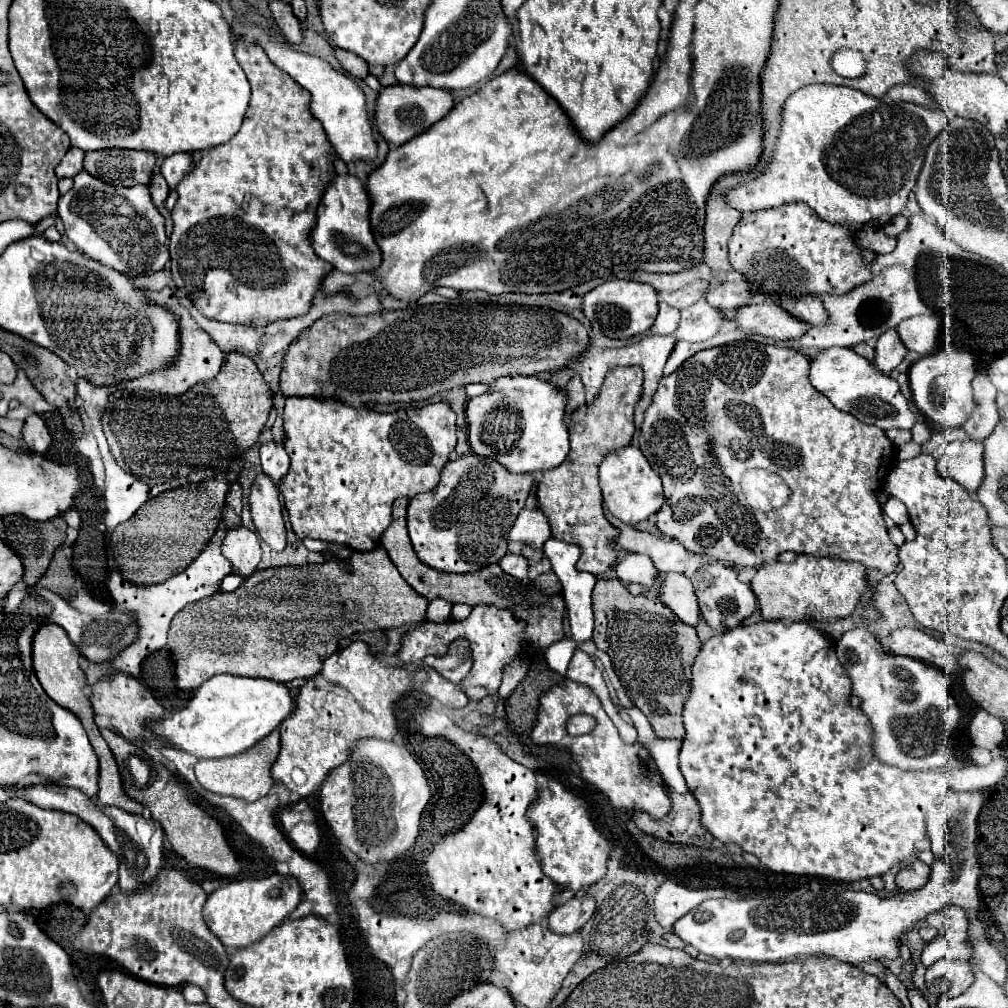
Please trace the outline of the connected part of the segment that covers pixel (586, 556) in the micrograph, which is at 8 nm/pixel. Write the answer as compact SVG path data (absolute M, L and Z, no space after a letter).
M617 367L609 371L595 401L591 405L581 405L571 415L573 419L571 425L577 421L585 423L587 427L585 433L579 435L573 431L573 427L569 429L571 451L565 463L561 463L555 469L543 471L543 479L537 483L539 509L549 519L553 537L567 543L581 545L583 549L577 563L579 571L589 571L597 575L597 573L605 573L615 563L617 553L609 545L613 543L613 535L617 533L617 529L603 515L603 507L601 507L603 497L601 497L597 469L601 459L609 451L631 443L631 437L635 433L633 409L641 397L641 389L643 389L641 385L643 385L641 367Z

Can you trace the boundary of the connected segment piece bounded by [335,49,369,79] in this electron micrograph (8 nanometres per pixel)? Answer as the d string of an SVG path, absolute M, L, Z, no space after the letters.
M337 49L335 51L339 63L343 65L343 69L347 69L353 77L361 77L365 79L369 75L369 65L365 63L365 59L361 59L357 53L353 51L345 51L345 49Z

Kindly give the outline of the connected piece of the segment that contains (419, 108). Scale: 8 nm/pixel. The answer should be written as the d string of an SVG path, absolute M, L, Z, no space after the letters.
M401 83L383 87L375 101L375 129L387 143L401 145L445 117L453 103L449 91L437 91L435 87L405 87Z

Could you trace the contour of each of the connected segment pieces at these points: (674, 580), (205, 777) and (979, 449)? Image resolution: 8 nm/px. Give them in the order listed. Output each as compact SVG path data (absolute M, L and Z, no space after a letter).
M661 573L657 595L683 623L697 627L697 597L691 579L681 573Z
M273 731L269 739L263 739L253 751L245 751L241 755L233 755L229 759L201 759L195 765L195 775L197 781L211 793L217 795L231 795L231 797L241 797L247 803L253 803L269 793L273 787L273 777L271 777L271 765L277 761L281 749L279 741L279 731Z
M971 439L947 443L945 453L937 461L937 473L947 479L957 481L969 493L975 493L979 489L979 485L983 483L983 445L979 441L971 441Z

